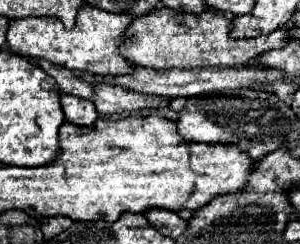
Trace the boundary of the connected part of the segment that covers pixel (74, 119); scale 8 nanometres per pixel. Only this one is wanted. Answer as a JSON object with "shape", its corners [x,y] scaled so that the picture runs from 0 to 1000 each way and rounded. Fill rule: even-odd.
{"shape":[[[207,385],[207,451],[220,467],[220,492],[260,516],[313,516],[327,492],[327,459],[300,410],[273,410],[253,393]]]}

